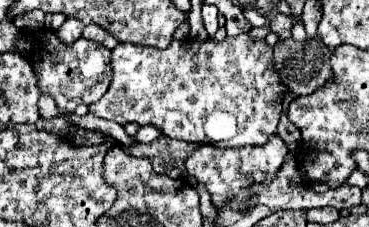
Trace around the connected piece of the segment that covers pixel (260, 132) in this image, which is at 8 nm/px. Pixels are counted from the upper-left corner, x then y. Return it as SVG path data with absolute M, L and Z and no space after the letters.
M240 34L234 38L226 36L222 42L210 38L202 42L196 38L172 40L164 50L118 44L112 50L112 84L98 102L90 104L90 112L98 118L114 120L118 124L152 124L168 138L194 144L222 146L220 142L234 140L230 146L262 146L272 134L276 134L286 92L274 68L272 52L274 48L268 46L266 40L254 40L250 34Z

